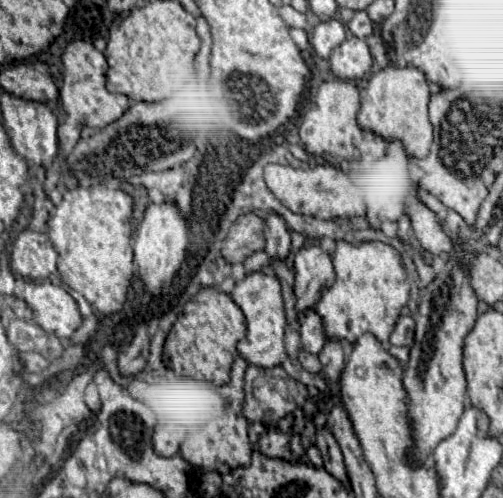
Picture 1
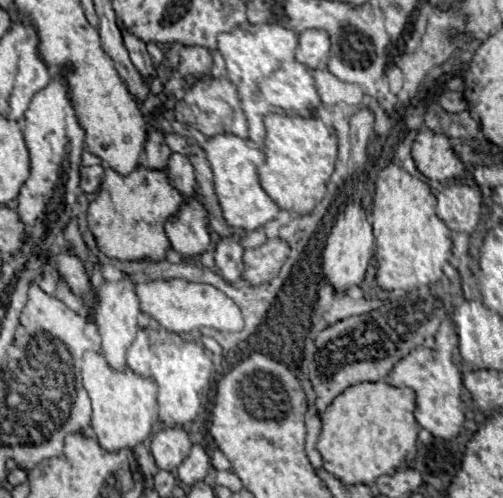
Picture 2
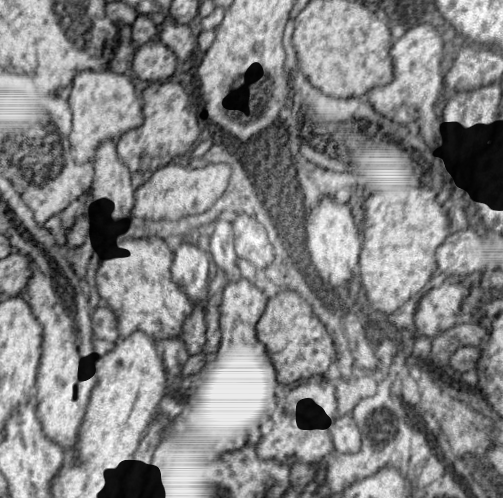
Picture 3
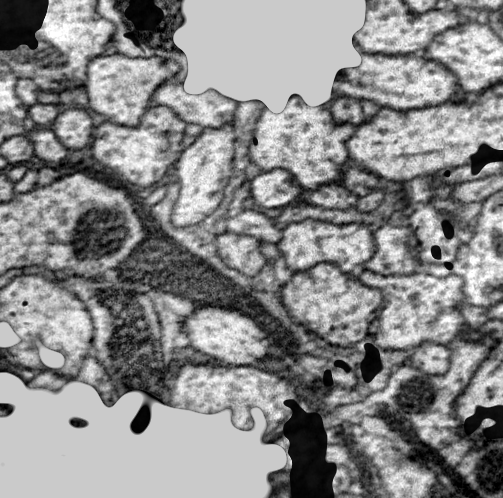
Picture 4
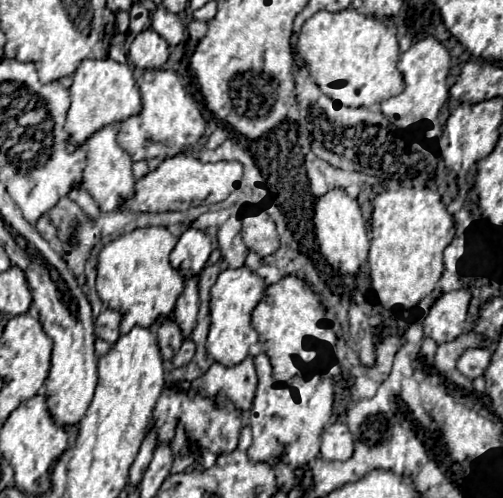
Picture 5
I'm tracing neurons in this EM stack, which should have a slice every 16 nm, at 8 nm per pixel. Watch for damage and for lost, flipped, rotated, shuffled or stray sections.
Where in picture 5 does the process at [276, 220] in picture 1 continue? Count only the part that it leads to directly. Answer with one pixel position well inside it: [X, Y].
[233, 251]

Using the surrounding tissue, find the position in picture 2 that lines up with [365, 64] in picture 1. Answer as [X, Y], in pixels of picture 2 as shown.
[156, 445]

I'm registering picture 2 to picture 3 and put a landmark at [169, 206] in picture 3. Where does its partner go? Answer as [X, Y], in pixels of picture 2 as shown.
[174, 291]

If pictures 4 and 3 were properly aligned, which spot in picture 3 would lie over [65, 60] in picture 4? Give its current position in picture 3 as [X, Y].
[79, 47]

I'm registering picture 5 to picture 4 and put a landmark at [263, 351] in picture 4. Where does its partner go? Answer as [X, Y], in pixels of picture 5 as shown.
[352, 272]

